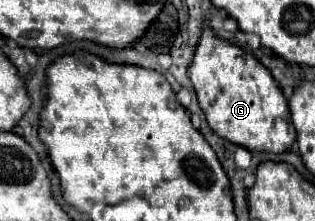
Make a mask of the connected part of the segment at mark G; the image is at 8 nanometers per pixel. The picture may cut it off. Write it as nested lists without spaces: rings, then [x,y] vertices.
[[[203,27],[199,43],[195,47],[191,65],[187,69],[189,81],[197,93],[197,101],[199,107],[203,109],[209,127],[223,139],[241,145],[245,149],[257,149],[257,151],[273,151],[273,153],[283,153],[291,147],[291,143],[295,141],[295,131],[289,119],[289,107],[287,107],[287,99],[283,97],[281,89],[277,87],[275,79],[271,77],[271,71],[267,67],[263,67],[251,53],[247,53],[245,49],[223,41],[221,37],[215,35],[215,31],[211,27]]]

